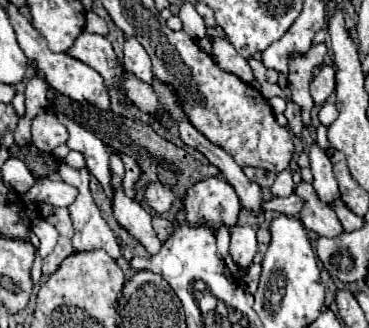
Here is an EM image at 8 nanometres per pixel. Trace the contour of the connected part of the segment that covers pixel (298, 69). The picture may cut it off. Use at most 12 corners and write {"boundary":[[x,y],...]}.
{"boundary":[[316,44],[306,56],[292,58],[288,82],[292,102],[312,128],[314,100],[308,92],[310,72],[326,56]]}

